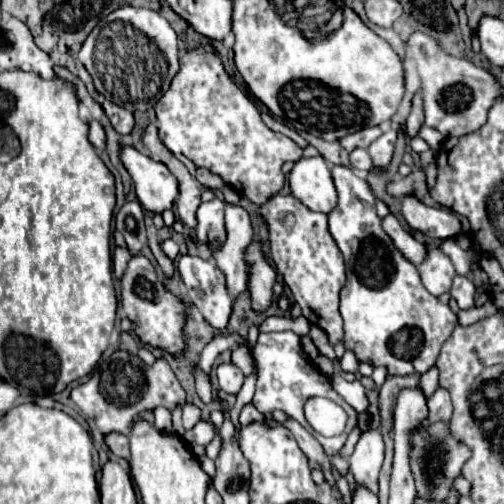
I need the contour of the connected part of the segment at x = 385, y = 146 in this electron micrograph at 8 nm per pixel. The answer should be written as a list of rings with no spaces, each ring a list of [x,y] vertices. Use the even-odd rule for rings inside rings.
[[[390,129],[368,147],[374,167],[386,167],[390,163],[392,153],[394,153],[394,143],[396,143],[396,129]]]

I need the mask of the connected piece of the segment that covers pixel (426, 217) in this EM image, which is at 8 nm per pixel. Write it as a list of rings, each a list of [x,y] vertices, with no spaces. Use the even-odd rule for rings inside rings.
[[[416,197],[402,199],[402,217],[412,229],[424,233],[430,239],[450,239],[462,233],[462,225],[456,215],[428,207]]]

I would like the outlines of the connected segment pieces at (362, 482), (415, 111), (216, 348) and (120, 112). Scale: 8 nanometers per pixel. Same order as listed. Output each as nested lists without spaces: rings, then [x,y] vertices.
[[[366,431],[360,435],[360,441],[350,457],[350,469],[356,485],[366,487],[368,491],[378,491],[378,473],[384,461],[384,441],[378,431]]]
[[[416,93],[414,99],[412,99],[412,111],[410,111],[410,117],[406,121],[406,133],[410,137],[416,137],[418,129],[422,127],[424,123],[424,109],[422,109],[422,95]]]
[[[218,333],[218,335],[216,335],[216,337],[214,337],[206,347],[204,347],[198,365],[202,367],[202,371],[210,373],[214,359],[216,359],[222,351],[232,349],[232,347],[236,347],[237,345],[240,345],[240,343],[244,343],[244,337],[242,337],[240,333]]]
[[[104,101],[102,107],[104,107],[104,113],[110,119],[112,127],[120,135],[128,135],[132,131],[132,127],[134,127],[134,115],[130,111],[126,111],[124,107],[120,107],[120,105],[112,103],[112,101]]]

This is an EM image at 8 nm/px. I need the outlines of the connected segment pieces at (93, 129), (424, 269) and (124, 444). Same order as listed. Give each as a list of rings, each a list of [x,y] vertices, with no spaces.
[[[90,121],[88,123],[88,139],[90,139],[90,143],[94,145],[94,147],[100,147],[100,149],[104,149],[104,141],[106,141],[106,135],[104,135],[104,129],[102,129],[102,125],[98,123],[98,121]]]
[[[428,245],[428,259],[424,259],[424,263],[420,263],[418,273],[422,277],[424,287],[432,295],[448,293],[452,287],[452,279],[456,277],[452,261],[448,259],[448,255],[444,255],[438,249],[438,245]]]
[[[108,433],[108,435],[106,435],[106,445],[110,447],[110,451],[112,451],[116,457],[124,457],[124,459],[130,457],[130,447],[128,447],[128,437],[126,437],[126,435]]]

